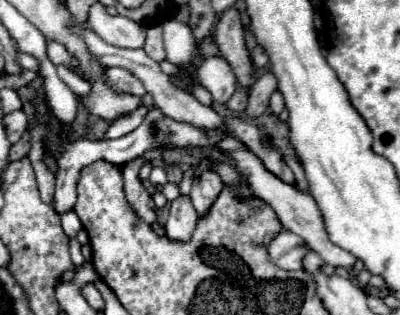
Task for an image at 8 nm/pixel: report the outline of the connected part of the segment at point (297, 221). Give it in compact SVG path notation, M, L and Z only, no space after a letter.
M226 135L226 137L220 141L218 149L222 149L222 151L230 151L230 159L236 161L236 169L242 171L242 173L248 177L248 183L250 183L252 191L254 191L260 199L264 199L264 201L270 203L270 207L276 211L278 219L282 221L284 229L288 229L288 231L300 235L300 237L310 245L312 251L316 251L324 261L328 261L328 265L344 267L344 269L348 271L348 279L350 279L356 287L360 287L356 275L352 275L352 269L354 269L356 257L354 257L352 253L340 249L338 245L334 245L334 243L328 239L328 233L326 233L326 229L324 229L322 213L320 213L320 209L318 209L314 197L312 197L308 191L300 191L300 189L294 187L294 185L282 183L278 177L274 177L270 171L266 171L266 167L262 165L262 161L260 161L254 153L250 153L240 141L236 141L236 139L230 137L230 135Z

